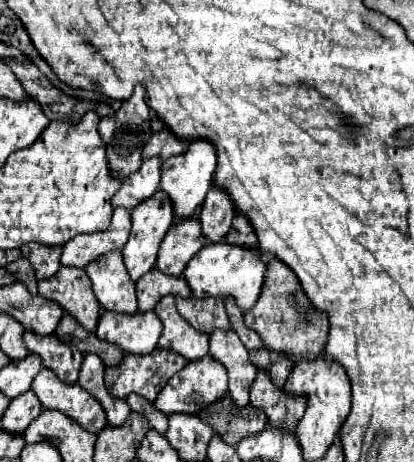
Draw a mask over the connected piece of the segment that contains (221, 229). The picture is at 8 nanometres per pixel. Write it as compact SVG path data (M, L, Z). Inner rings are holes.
M213 185L209 189L209 195L205 197L205 203L201 205L199 221L203 225L203 233L209 241L221 241L225 233L231 227L231 219L235 217L235 205L229 201L229 193L221 187Z

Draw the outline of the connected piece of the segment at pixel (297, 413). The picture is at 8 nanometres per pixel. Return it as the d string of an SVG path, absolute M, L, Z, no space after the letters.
M259 371L251 387L251 405L261 409L269 423L283 425L295 431L297 419L301 419L307 403L303 395L289 395L285 387L275 385L269 371Z

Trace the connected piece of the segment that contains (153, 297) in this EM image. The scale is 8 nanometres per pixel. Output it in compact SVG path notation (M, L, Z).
M151 269L143 279L137 281L137 301L139 311L151 311L163 295L181 295L189 297L191 289L189 283L179 275L165 275L159 269Z

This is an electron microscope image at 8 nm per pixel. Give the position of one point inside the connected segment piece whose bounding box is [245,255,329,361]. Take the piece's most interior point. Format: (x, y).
(283, 316)

